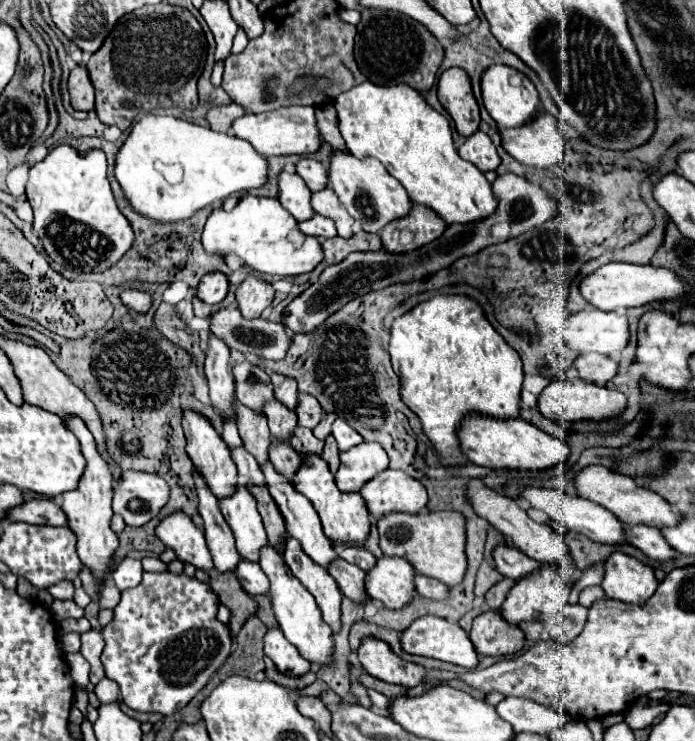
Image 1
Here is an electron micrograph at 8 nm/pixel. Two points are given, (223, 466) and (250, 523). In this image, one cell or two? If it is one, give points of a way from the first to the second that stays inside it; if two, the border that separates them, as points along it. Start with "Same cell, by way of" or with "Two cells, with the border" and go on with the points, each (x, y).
Two cells, with the border (219, 500), (224, 497), (232, 496), (232, 493), (235, 493), (235, 490), (237, 490), (237, 486), (241, 482)

